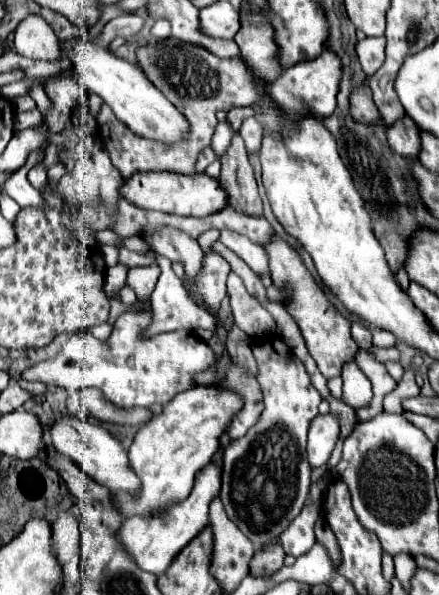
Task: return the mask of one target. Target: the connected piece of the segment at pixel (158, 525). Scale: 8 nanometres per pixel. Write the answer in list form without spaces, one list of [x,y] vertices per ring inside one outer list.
[[[210,463],[198,473],[194,487],[190,491],[190,497],[186,497],[184,501],[170,507],[170,511],[166,511],[162,515],[154,515],[150,519],[130,517],[130,519],[122,521],[118,539],[120,539],[122,547],[126,549],[126,553],[130,555],[130,559],[142,571],[154,573],[156,577],[162,575],[172,565],[172,561],[180,553],[180,549],[184,545],[188,545],[208,525],[208,505],[220,493],[220,475],[222,475],[222,469]]]

